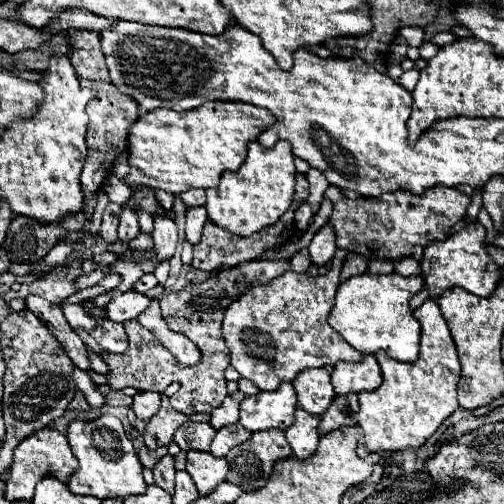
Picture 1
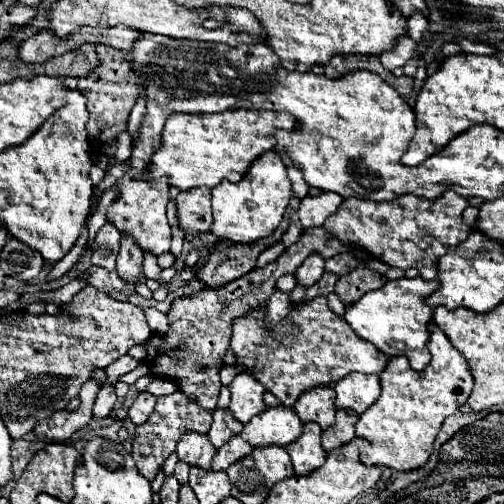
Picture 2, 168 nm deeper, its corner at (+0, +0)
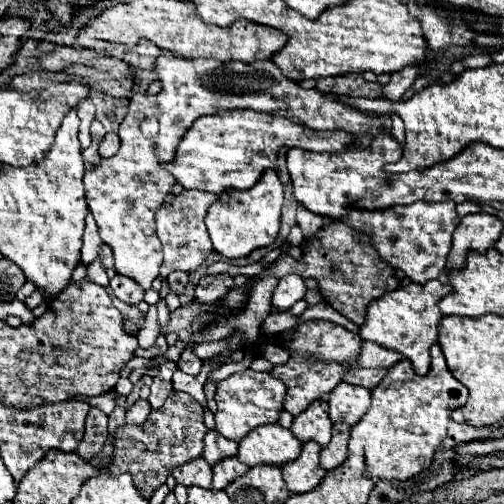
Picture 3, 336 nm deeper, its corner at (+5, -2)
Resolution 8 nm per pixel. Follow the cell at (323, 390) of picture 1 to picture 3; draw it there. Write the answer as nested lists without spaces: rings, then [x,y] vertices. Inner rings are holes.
[[[318,399],[304,413],[294,419],[290,429],[300,443],[316,441],[320,447],[326,447],[332,437],[332,421],[328,417],[328,403]]]

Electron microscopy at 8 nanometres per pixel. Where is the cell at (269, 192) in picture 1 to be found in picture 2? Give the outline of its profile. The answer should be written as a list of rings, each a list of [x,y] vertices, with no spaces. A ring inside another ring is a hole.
[[[265,151],[251,163],[247,175],[243,175],[239,183],[221,181],[217,187],[211,189],[211,233],[219,239],[229,239],[235,243],[253,243],[257,239],[269,237],[279,227],[289,199],[291,181],[287,177],[287,167],[283,165],[277,151]]]

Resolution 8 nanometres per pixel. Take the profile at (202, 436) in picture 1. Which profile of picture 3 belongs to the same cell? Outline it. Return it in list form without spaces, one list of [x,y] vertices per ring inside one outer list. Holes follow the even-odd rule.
[[[200,457],[198,461],[190,461],[186,465],[180,465],[178,469],[174,469],[172,477],[176,479],[176,483],[184,485],[184,487],[202,487],[202,489],[212,489],[212,467],[206,465],[206,461]]]

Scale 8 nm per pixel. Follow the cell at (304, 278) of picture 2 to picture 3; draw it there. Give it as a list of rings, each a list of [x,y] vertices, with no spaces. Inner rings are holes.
[[[298,275],[282,277],[278,287],[272,293],[272,307],[278,311],[290,309],[296,301],[304,299],[304,293],[306,293],[306,285],[304,285],[302,277],[298,277]]]

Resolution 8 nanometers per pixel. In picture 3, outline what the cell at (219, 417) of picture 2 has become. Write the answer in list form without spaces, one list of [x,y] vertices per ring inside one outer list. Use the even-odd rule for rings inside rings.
[[[208,431],[204,437],[204,453],[202,457],[214,467],[218,461],[226,457],[236,457],[238,445],[234,441],[226,441],[224,437],[218,437],[218,431]]]

